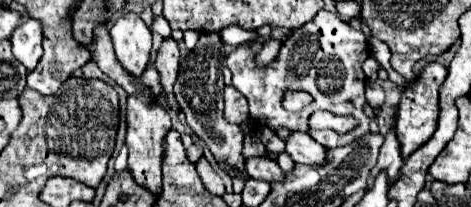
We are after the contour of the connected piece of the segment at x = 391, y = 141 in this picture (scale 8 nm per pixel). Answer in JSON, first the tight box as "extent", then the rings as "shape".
{"extent":[367,130,403,190],"shape":[[[391,130],[391,134],[385,138],[385,144],[381,146],[381,154],[379,154],[379,160],[375,164],[375,168],[371,170],[371,180],[367,184],[367,190],[371,190],[371,184],[375,182],[375,176],[379,172],[387,172],[387,178],[389,178],[389,184],[393,186],[395,180],[399,178],[399,168],[403,166],[403,158],[399,154],[399,142],[395,138],[395,132]]]}

